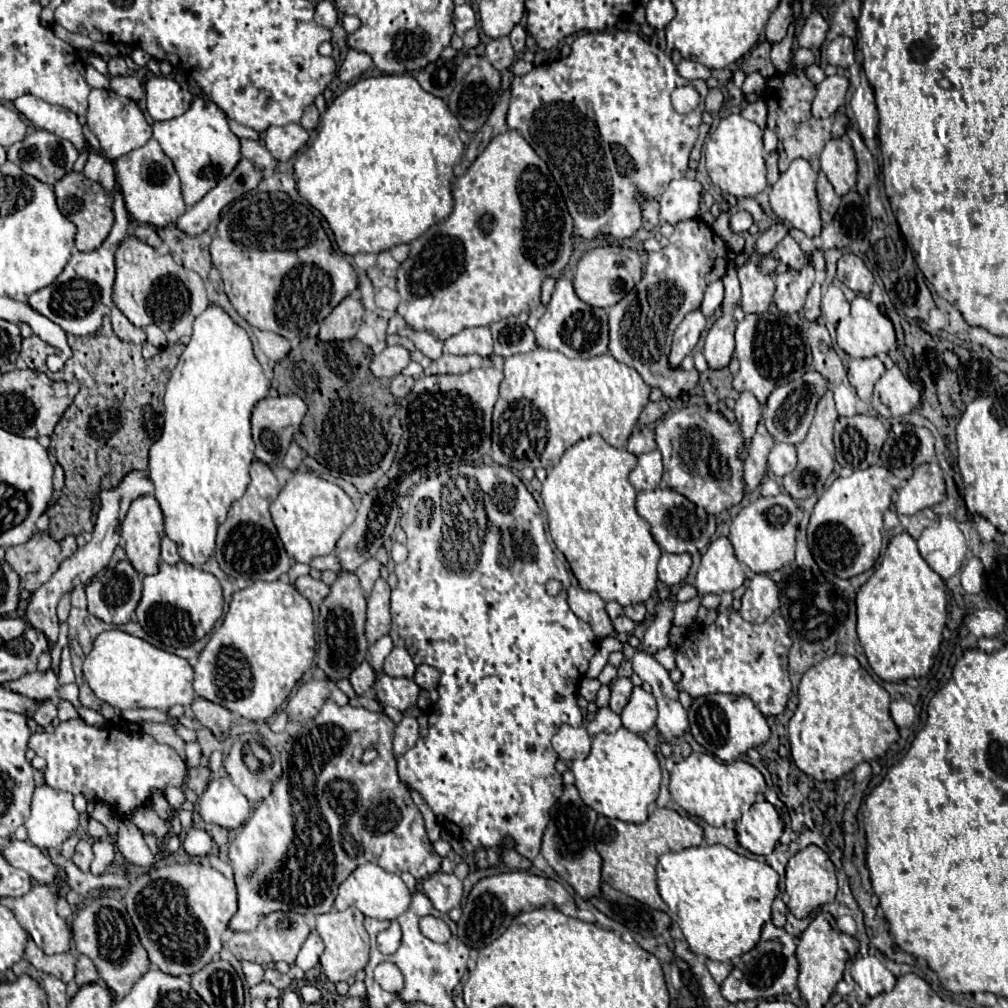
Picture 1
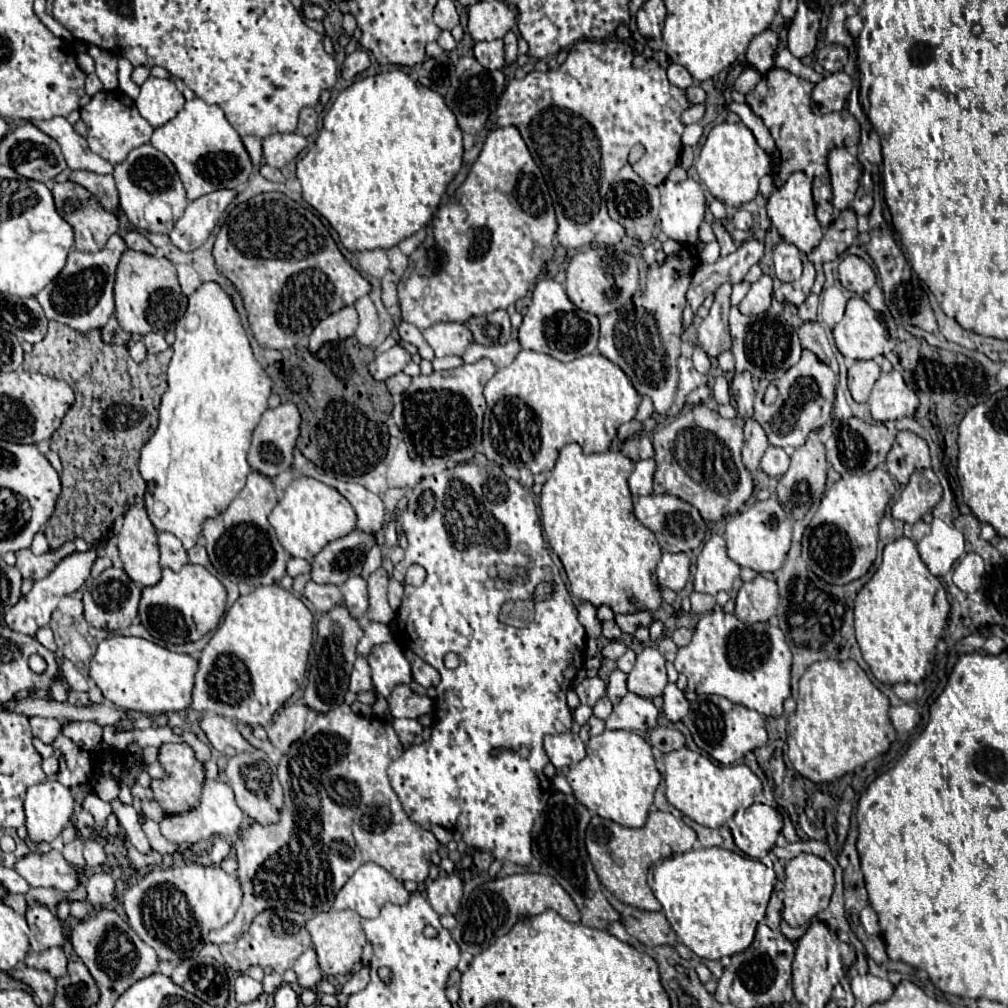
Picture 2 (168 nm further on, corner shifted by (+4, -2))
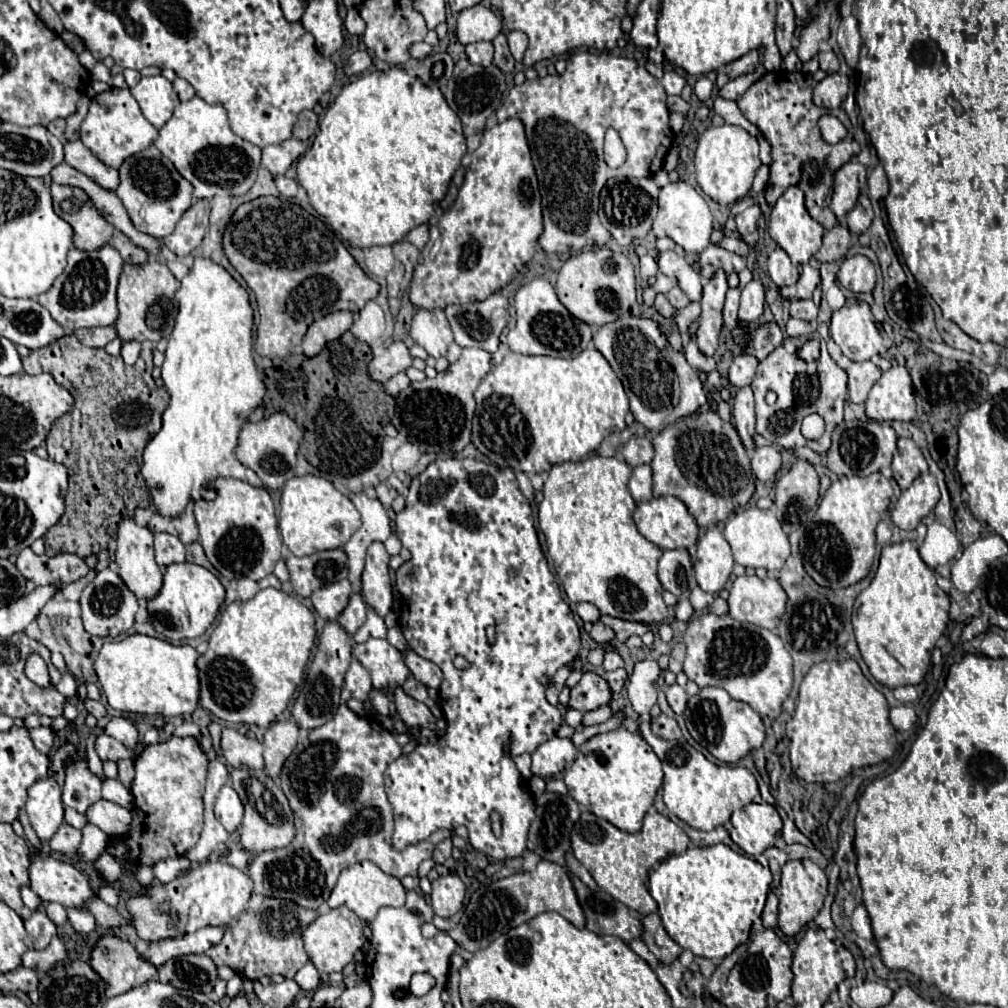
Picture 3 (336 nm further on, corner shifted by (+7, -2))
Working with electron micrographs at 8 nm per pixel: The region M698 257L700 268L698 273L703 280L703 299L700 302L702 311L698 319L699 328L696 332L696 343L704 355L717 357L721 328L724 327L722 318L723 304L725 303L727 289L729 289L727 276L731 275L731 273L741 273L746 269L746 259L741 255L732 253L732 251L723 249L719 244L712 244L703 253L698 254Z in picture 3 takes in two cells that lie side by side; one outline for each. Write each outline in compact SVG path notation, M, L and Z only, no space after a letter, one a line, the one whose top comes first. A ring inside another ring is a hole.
M712 244L703 253L698 254L698 273L702 280L712 279L718 270L722 270L726 276L731 273L741 273L746 269L746 259L736 255L732 251L723 249L719 244Z
M718 270L712 279L704 280L702 308L698 319L699 328L696 332L696 343L704 355L717 357L721 328L723 324L723 304L727 289L729 289L727 276L722 270Z

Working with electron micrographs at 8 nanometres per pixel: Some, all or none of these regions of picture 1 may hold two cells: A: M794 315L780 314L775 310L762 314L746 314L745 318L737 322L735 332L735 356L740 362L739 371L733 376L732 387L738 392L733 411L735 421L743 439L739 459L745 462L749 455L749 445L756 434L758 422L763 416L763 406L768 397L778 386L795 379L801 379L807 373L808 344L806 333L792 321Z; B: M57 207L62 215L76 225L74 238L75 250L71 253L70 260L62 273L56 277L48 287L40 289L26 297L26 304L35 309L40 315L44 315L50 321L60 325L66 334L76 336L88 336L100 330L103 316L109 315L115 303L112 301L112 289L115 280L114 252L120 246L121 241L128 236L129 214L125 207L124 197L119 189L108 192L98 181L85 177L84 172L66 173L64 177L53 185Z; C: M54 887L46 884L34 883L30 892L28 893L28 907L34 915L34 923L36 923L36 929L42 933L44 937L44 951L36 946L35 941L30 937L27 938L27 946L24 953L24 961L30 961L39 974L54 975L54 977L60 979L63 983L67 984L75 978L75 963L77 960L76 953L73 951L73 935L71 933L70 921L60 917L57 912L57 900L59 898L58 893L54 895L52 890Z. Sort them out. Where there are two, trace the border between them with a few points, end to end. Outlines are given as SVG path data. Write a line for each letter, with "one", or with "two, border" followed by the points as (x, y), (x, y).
A: two, border (738, 393), (747, 390), (762, 406)
B: two, border (111, 192), (113, 223), (103, 241), (92, 250), (75, 250)
C: two, border (43, 952), (51, 955), (59, 952), (71, 952)

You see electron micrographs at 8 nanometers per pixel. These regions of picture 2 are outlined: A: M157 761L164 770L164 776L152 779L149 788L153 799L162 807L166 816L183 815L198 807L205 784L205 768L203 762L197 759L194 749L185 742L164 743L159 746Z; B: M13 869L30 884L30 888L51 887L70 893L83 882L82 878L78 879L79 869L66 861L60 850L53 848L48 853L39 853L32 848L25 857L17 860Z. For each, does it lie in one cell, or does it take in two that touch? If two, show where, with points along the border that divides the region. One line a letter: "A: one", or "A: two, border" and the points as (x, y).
A: one
B: one

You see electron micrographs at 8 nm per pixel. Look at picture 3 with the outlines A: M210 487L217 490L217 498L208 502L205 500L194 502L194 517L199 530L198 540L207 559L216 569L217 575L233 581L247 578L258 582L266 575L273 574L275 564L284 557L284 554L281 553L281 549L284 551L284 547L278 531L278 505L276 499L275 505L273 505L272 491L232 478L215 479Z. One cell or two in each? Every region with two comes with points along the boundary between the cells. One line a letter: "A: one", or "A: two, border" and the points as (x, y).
A: one

